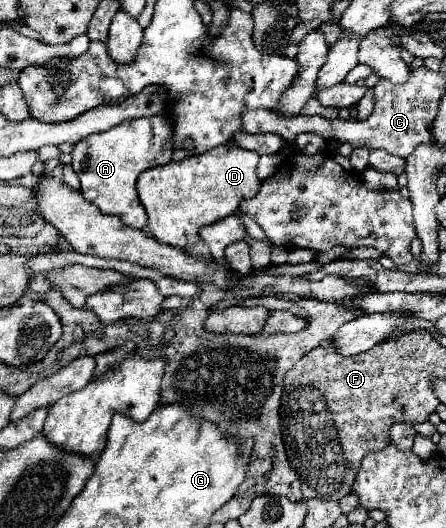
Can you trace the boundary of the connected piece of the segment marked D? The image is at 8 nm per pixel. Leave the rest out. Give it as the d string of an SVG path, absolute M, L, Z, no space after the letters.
M221 145L203 155L169 161L163 167L143 171L137 179L137 191L149 217L147 227L151 235L161 243L185 249L195 241L203 225L233 215L241 199L249 199L259 191L261 181L257 177L257 163L259 153L237 145Z

